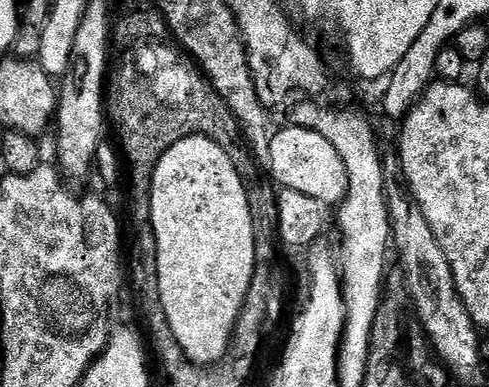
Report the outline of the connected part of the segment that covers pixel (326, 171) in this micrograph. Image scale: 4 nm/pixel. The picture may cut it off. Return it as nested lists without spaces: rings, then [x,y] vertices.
[[[297,125],[289,126],[283,131],[275,130],[270,136],[269,178],[279,188],[296,189],[296,193],[305,193],[307,197],[320,201],[323,208],[333,208],[345,197],[350,180],[340,153],[336,153],[336,145],[332,145],[332,141],[328,141],[328,137],[320,137],[320,133],[316,133],[312,129]]]

